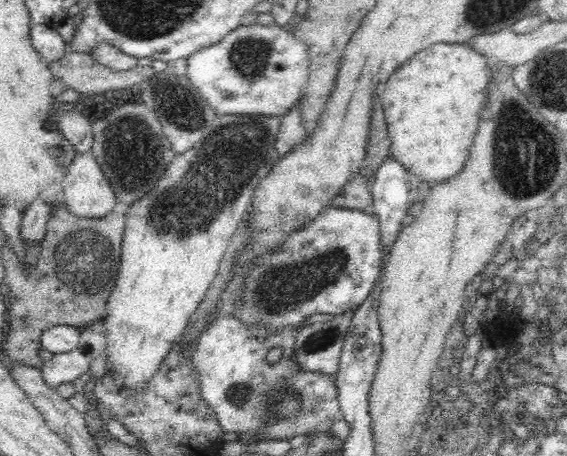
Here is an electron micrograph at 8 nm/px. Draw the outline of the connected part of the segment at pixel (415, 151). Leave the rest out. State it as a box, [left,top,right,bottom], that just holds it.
[382,43,492,184]

